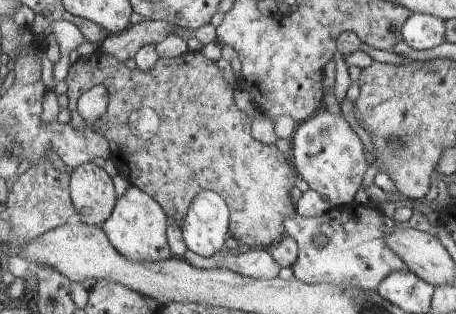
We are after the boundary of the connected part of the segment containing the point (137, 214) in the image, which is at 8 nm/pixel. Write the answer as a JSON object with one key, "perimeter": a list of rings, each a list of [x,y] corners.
{"perimeter":[[[130,184],[116,209],[103,223],[102,227],[109,236],[113,247],[116,248],[125,258],[140,260],[141,262],[157,262],[170,257],[169,239],[166,239],[166,215],[164,208],[145,191]]]}

